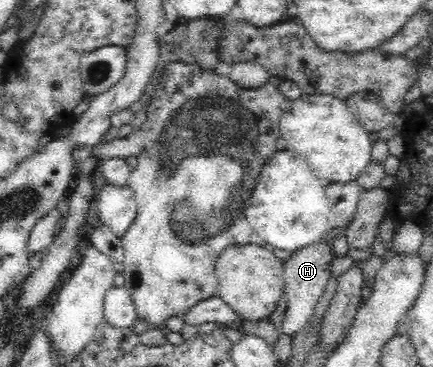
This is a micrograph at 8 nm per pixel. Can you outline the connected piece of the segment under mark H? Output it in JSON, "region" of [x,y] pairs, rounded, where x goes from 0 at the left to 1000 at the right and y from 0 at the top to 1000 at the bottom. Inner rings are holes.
{"region":[[[744,651],[702,678],[677,687],[670,703],[656,711],[654,755],[667,828],[656,866],[642,877],[651,886],[647,905],[656,913],[677,918],[711,886],[711,869],[721,864],[721,853],[734,831],[734,815],[744,809],[748,782],[764,755],[771,687],[769,662],[758,662]]]}

